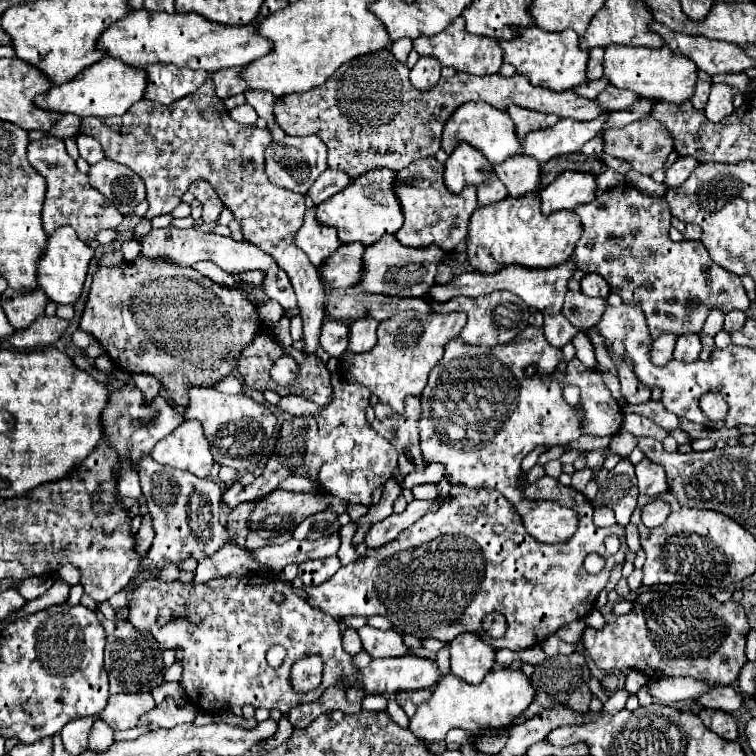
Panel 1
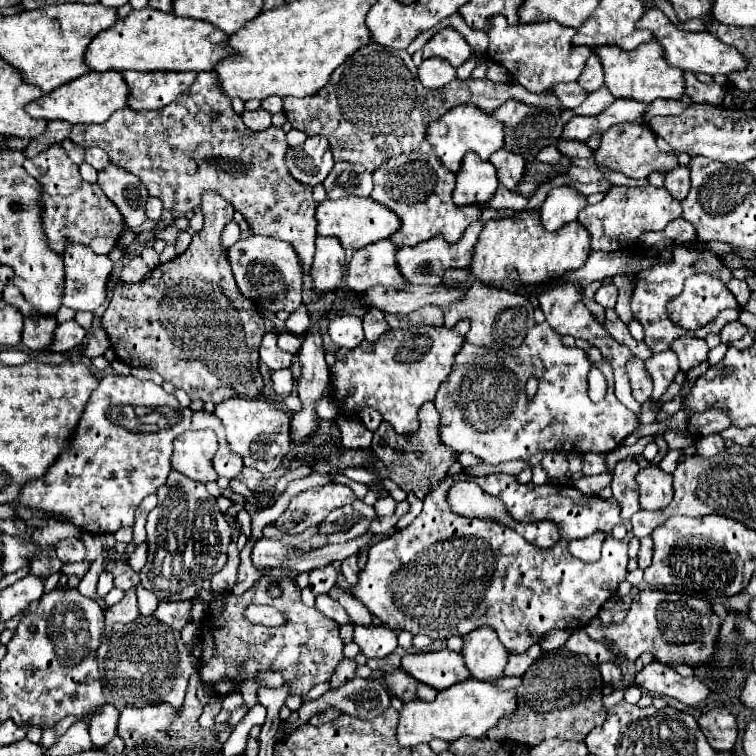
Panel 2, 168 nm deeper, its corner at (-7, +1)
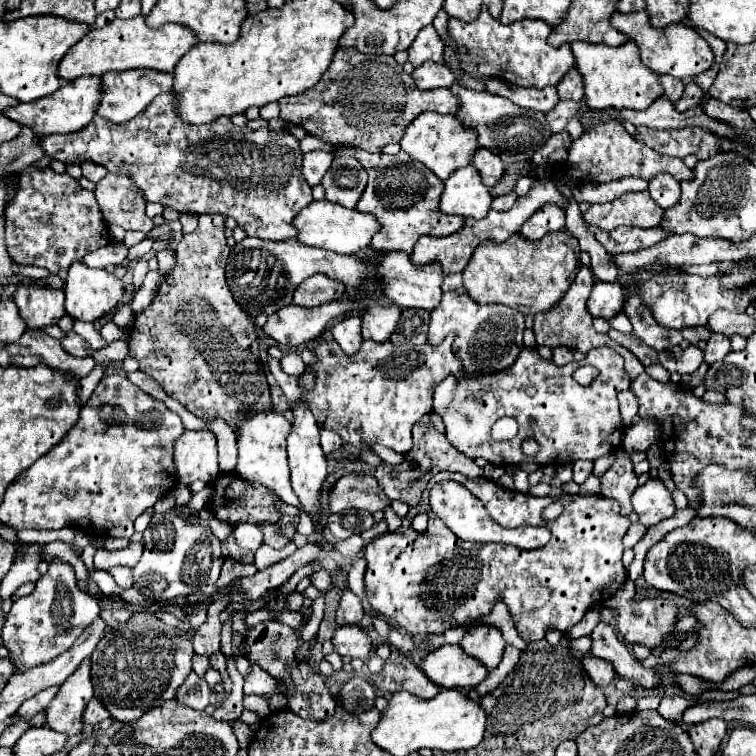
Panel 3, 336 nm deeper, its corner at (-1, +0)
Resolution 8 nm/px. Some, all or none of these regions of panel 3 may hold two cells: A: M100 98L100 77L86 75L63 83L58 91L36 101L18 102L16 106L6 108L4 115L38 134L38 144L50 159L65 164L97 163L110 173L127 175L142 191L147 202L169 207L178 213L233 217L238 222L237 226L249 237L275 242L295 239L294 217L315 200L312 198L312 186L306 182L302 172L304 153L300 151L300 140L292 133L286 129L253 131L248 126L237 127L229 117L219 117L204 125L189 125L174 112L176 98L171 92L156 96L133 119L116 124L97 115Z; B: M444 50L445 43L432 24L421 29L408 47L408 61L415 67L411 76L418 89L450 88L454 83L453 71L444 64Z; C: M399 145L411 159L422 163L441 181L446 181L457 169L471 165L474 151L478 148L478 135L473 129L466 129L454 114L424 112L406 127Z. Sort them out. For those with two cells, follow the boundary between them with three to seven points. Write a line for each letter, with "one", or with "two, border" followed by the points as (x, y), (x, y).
A: two, border (96, 113), (84, 126), (72, 133), (51, 133), (39, 136)
B: two, border (443, 63), (427, 60), (415, 68)
C: one

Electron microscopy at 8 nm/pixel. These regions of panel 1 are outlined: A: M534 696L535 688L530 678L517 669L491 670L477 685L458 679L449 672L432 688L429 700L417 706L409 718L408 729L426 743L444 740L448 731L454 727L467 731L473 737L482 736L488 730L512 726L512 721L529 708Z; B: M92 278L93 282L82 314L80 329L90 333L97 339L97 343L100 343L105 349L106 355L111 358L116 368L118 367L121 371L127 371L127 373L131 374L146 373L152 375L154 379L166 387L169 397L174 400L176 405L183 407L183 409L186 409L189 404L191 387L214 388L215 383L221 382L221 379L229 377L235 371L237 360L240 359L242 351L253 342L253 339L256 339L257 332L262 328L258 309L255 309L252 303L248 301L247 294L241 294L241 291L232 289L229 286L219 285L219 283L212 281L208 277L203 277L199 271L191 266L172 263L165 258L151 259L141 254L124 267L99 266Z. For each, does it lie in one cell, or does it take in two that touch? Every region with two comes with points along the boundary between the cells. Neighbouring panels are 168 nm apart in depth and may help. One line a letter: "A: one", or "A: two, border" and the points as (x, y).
A: one
B: one

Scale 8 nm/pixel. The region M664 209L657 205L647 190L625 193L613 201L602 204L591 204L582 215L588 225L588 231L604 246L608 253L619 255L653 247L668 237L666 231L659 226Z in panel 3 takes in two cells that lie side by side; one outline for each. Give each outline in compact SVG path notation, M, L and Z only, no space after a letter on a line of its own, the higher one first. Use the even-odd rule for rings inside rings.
M647 190L625 193L613 201L602 204L591 204L582 215L584 222L589 226L599 227L604 231L612 231L620 226L635 228L654 228L661 223L664 209L657 205Z
M588 225L588 231L612 257L621 253L641 251L647 247L653 247L668 237L666 231L660 226L654 228L620 226L612 231L604 231L599 227Z

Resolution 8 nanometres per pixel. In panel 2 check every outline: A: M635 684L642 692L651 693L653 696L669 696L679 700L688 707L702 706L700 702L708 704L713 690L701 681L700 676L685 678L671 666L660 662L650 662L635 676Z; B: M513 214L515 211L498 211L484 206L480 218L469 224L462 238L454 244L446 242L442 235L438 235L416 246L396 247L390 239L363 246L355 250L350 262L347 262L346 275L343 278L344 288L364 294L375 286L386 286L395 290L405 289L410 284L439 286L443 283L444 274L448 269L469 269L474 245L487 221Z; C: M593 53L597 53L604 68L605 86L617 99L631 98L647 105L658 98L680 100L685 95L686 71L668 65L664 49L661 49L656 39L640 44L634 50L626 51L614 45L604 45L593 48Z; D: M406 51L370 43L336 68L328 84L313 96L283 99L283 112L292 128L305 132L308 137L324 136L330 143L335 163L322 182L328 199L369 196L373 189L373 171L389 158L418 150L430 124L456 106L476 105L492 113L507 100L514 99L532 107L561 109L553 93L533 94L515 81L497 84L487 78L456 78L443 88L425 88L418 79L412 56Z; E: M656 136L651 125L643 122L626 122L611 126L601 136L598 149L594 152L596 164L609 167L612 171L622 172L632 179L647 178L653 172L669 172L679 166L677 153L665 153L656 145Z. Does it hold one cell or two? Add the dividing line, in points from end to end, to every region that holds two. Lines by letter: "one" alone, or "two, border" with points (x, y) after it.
A: one
B: two, border (397, 247), (394, 253), (396, 265), (407, 284)
C: one
D: two, border (335, 163), (339, 161), (355, 162), (361, 164), (372, 173)
E: one

